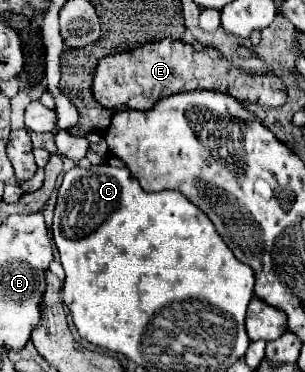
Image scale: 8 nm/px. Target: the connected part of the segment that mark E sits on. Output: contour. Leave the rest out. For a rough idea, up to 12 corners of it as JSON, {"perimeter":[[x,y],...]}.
{"perimeter":[[176,39],[98,61],[92,93],[108,109],[210,89],[282,107],[274,73],[234,67]]}

